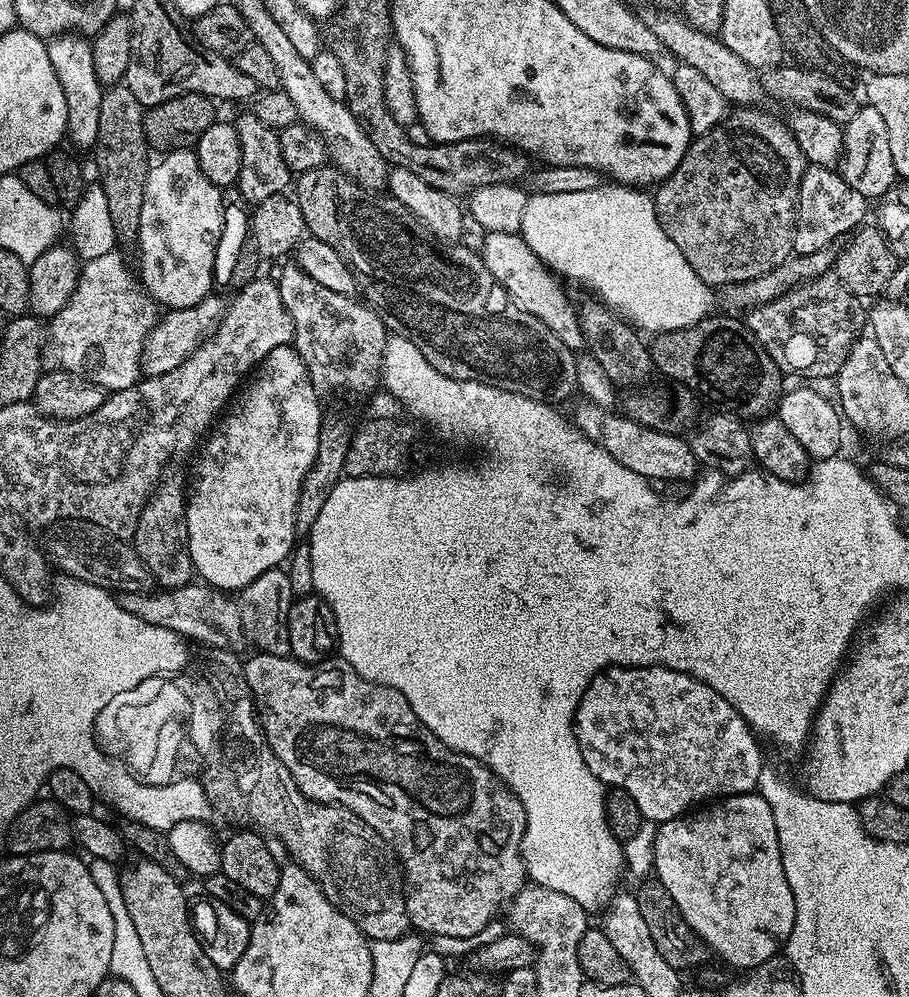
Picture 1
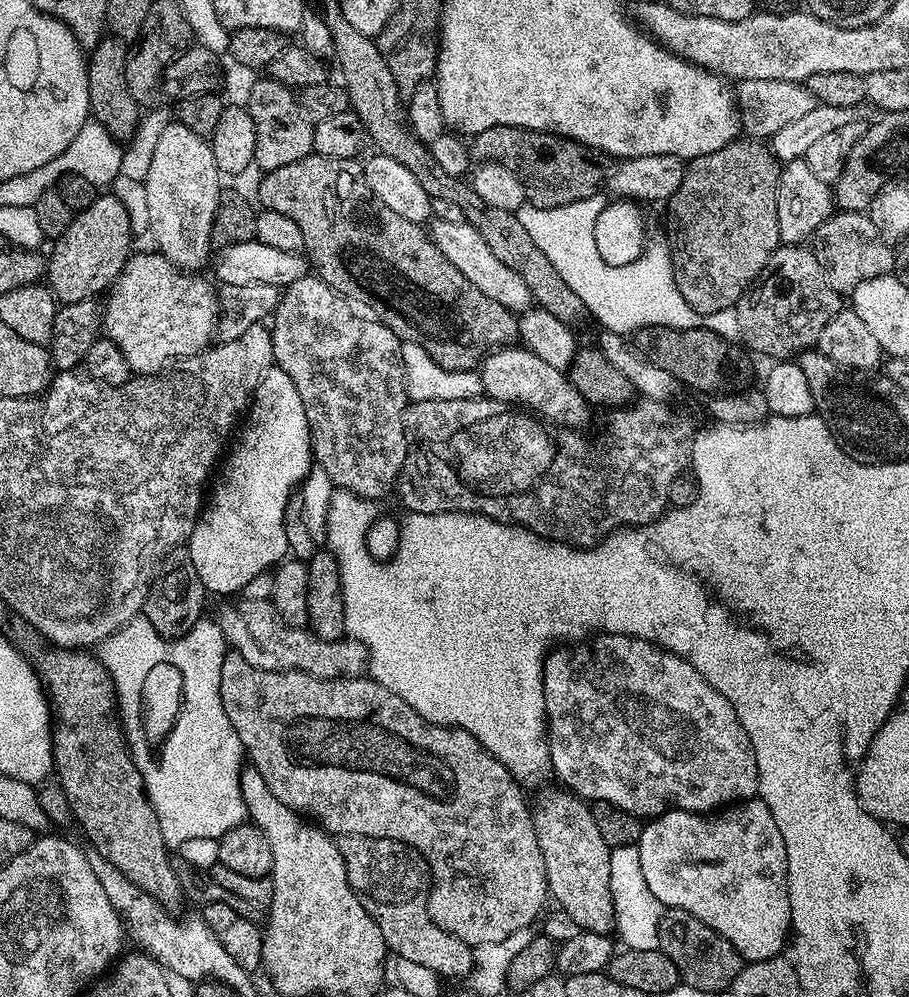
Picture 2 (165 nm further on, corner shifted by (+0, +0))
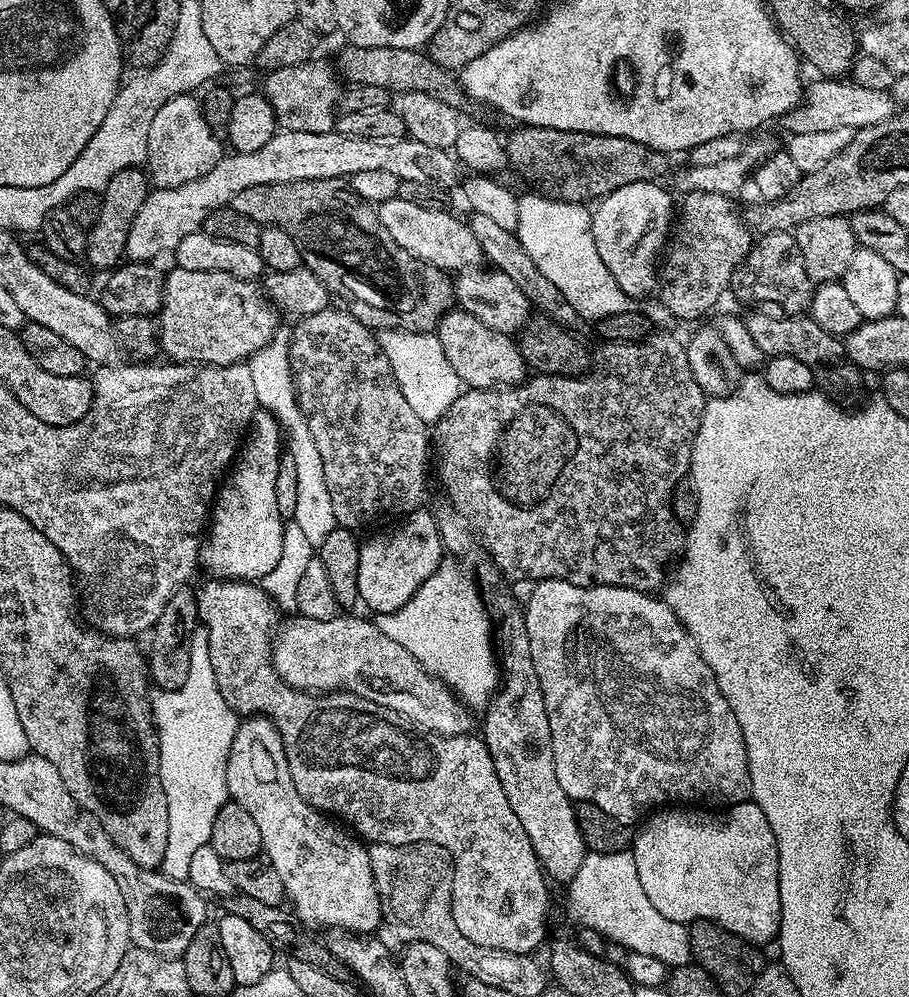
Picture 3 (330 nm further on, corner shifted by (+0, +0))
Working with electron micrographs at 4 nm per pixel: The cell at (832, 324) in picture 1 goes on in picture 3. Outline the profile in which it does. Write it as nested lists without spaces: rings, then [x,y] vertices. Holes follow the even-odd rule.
[[[771,232],[765,236],[760,236],[749,250],[747,258],[742,261],[736,270],[734,277],[735,287],[740,287],[740,292],[752,296],[756,300],[765,300],[768,304],[777,304],[777,309],[783,310],[788,314],[800,314],[805,311],[812,303],[812,293],[814,282],[806,274],[806,266],[802,262],[802,254],[798,250],[798,242],[792,232]]]

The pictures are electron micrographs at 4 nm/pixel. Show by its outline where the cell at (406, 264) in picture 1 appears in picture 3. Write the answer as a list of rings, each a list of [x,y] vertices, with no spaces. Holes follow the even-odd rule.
[[[343,179],[250,186],[250,190],[242,190],[242,194],[232,199],[230,207],[258,224],[286,230],[286,234],[290,234],[298,246],[303,267],[318,274],[329,293],[340,292],[345,300],[341,301],[348,311],[373,330],[432,332],[440,319],[453,311],[453,277],[445,269],[422,262],[422,258],[414,258],[410,250],[402,250],[402,246],[390,238],[386,226],[382,226],[376,208],[361,198]]]

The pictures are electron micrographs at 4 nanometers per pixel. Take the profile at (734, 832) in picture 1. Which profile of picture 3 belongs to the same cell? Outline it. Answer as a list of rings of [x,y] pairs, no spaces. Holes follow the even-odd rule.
[[[751,799],[743,800],[741,804],[721,807],[719,810],[709,810],[704,806],[668,806],[663,810],[653,811],[640,826],[640,832],[638,828],[630,851],[634,858],[634,866],[638,866],[638,882],[642,882],[642,890],[646,890],[646,898],[650,898],[650,906],[654,906],[658,914],[685,926],[691,925],[694,920],[713,920],[715,924],[730,930],[730,934],[738,934],[738,938],[747,940],[753,946],[765,946],[764,944],[770,943],[771,940],[773,943],[779,937],[778,848],[774,842],[774,832],[770,830],[770,822],[766,822],[766,814],[762,814],[762,810],[752,803]]]

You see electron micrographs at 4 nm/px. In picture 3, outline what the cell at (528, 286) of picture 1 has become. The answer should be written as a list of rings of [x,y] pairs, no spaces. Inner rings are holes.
[[[396,196],[393,200],[379,204],[376,213],[382,226],[386,226],[386,230],[389,231],[390,238],[394,238],[394,242],[398,242],[398,246],[402,246],[402,250],[410,250],[410,254],[414,254],[414,258],[422,258],[422,262],[433,264],[452,274],[459,274],[465,269],[475,268],[485,263],[482,246],[478,244],[470,224],[452,216],[451,211],[426,210],[426,206],[414,206],[414,202],[406,202],[402,197]]]

